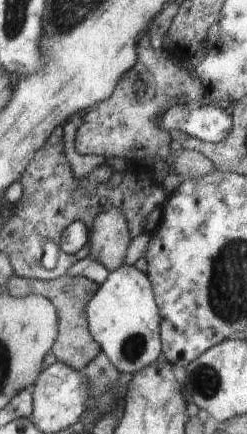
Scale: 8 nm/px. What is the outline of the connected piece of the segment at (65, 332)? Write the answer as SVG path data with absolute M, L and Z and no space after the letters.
M69 274L50 281L45 279L29 280L29 284L31 284L29 292L47 297L58 310L59 336L53 347L53 354L55 354L57 361L68 364L77 371L82 371L102 350L100 344L90 332L86 314L87 306L99 288L98 284L83 275Z

